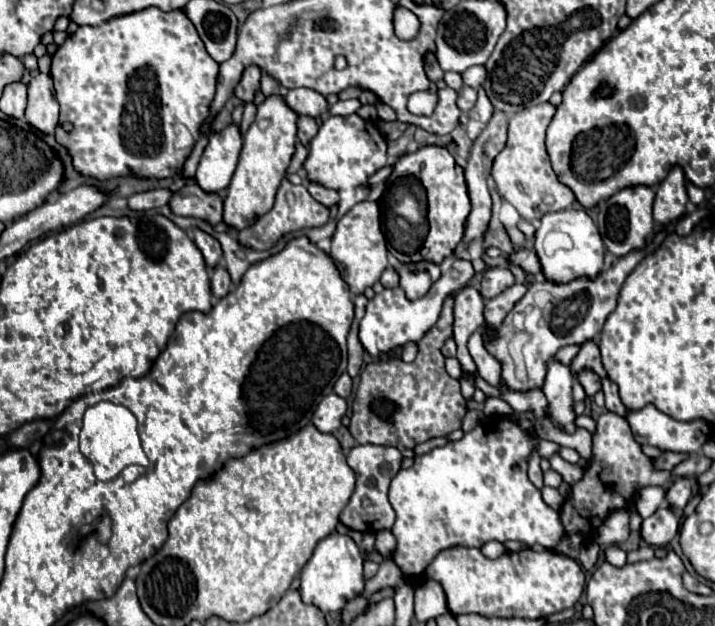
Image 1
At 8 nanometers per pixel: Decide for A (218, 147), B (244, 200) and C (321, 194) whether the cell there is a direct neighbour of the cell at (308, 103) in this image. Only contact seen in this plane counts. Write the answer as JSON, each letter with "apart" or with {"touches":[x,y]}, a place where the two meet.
{"A":"apart","B":{"touches":[289,106]},"C":"apart"}

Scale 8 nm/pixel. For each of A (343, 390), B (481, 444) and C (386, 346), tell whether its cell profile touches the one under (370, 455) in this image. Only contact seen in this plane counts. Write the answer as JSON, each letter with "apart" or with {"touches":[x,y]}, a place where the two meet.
{"A":"apart","B":{"touches":[389,500]},"C":"apart"}

